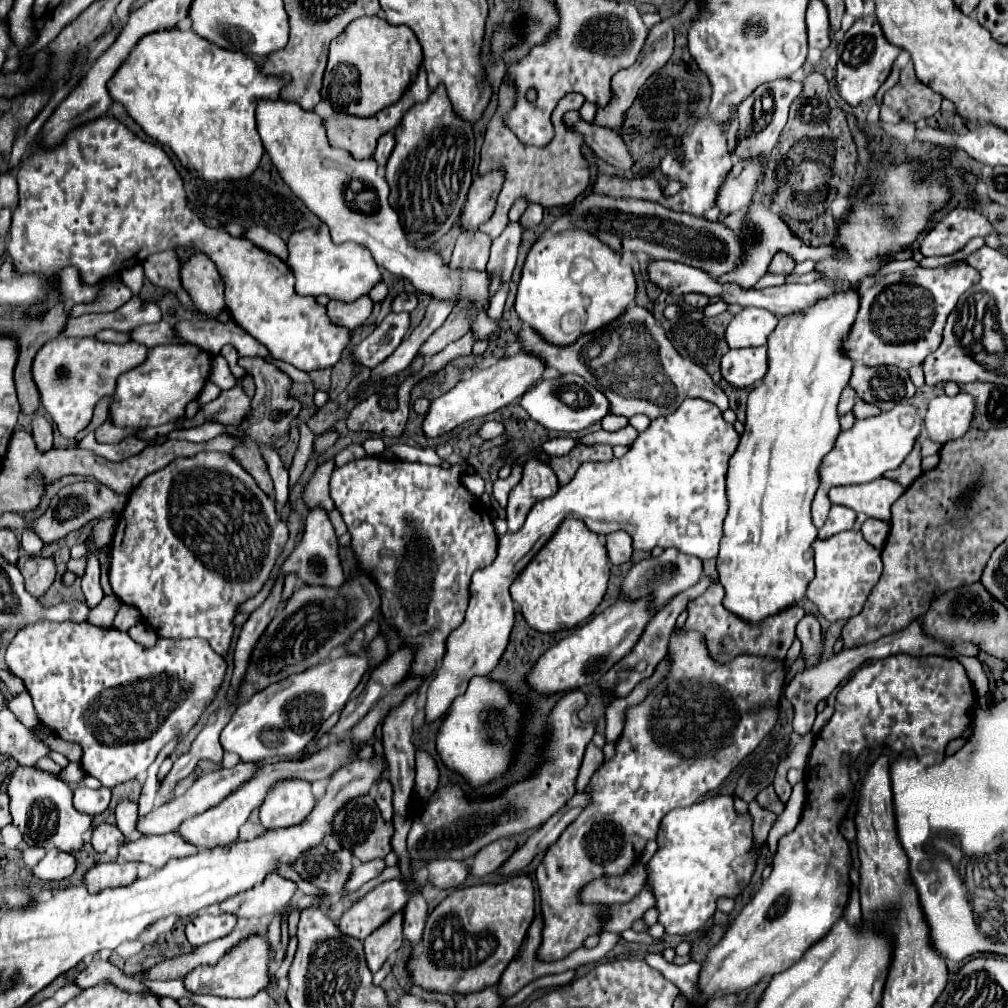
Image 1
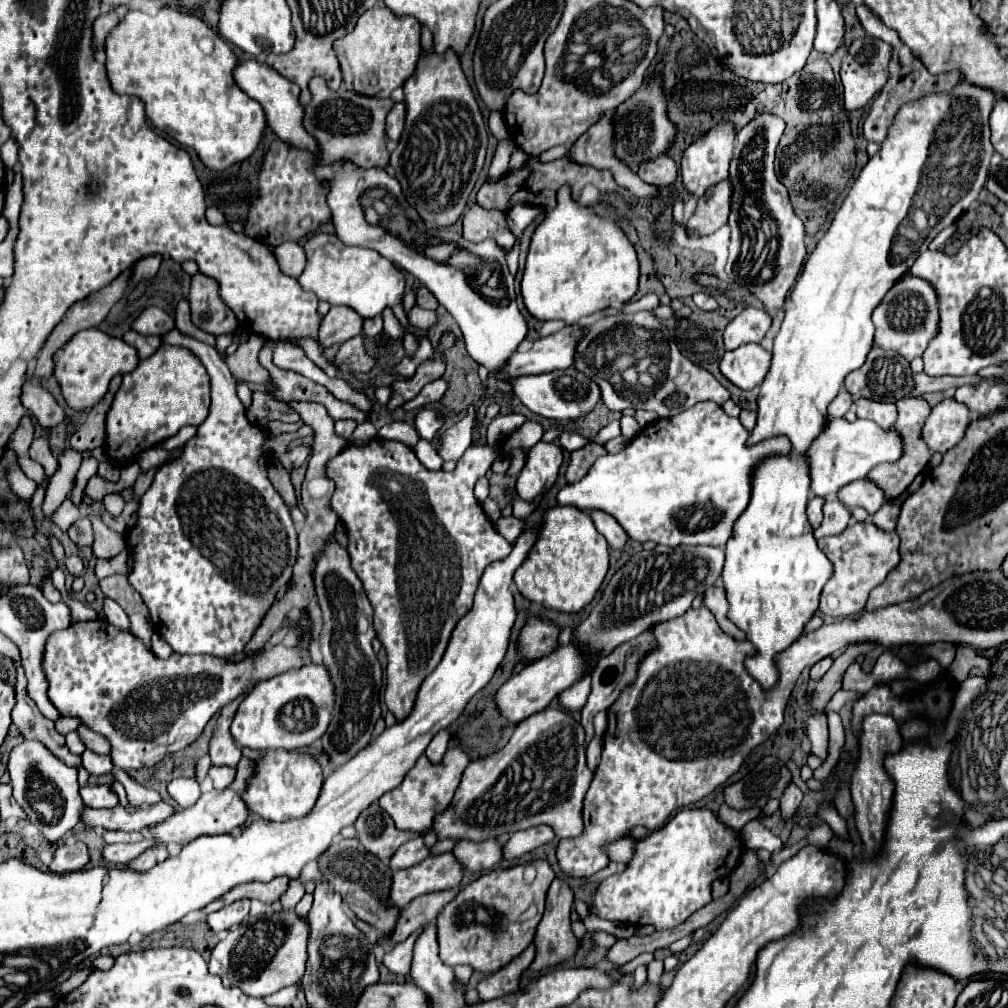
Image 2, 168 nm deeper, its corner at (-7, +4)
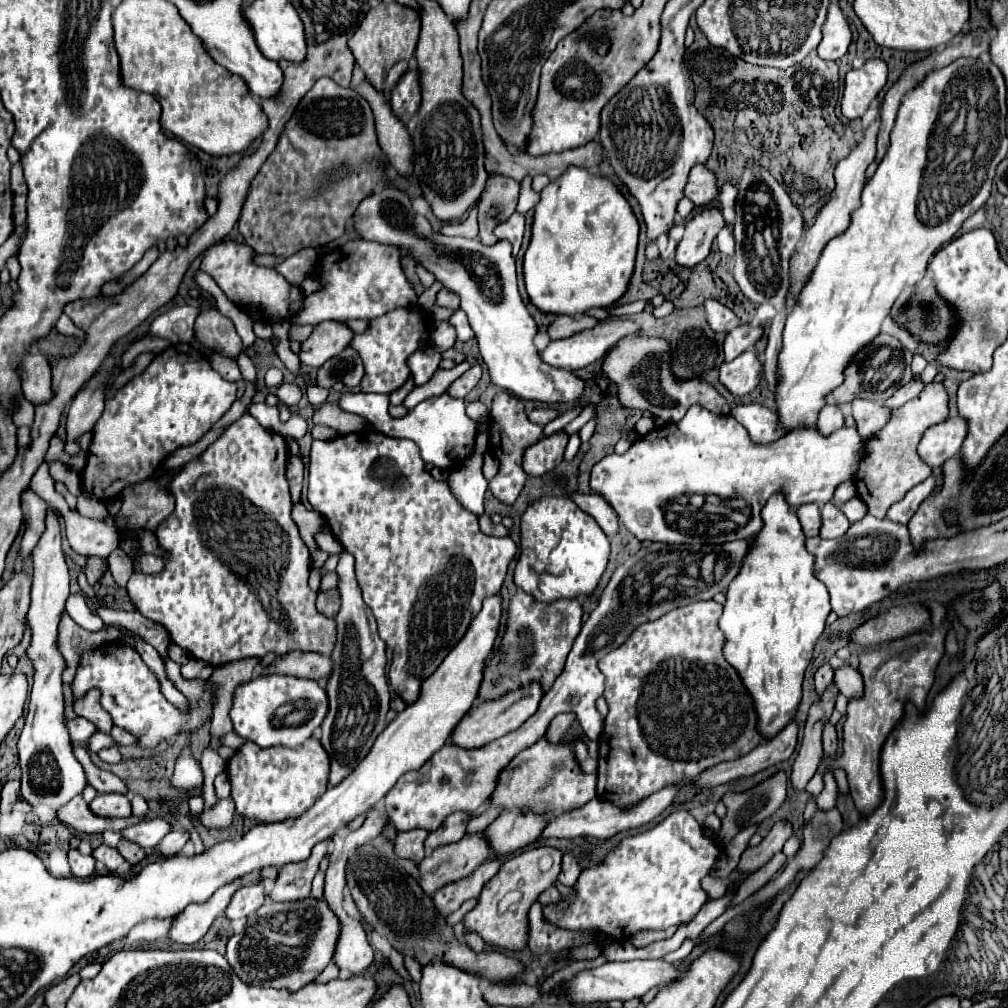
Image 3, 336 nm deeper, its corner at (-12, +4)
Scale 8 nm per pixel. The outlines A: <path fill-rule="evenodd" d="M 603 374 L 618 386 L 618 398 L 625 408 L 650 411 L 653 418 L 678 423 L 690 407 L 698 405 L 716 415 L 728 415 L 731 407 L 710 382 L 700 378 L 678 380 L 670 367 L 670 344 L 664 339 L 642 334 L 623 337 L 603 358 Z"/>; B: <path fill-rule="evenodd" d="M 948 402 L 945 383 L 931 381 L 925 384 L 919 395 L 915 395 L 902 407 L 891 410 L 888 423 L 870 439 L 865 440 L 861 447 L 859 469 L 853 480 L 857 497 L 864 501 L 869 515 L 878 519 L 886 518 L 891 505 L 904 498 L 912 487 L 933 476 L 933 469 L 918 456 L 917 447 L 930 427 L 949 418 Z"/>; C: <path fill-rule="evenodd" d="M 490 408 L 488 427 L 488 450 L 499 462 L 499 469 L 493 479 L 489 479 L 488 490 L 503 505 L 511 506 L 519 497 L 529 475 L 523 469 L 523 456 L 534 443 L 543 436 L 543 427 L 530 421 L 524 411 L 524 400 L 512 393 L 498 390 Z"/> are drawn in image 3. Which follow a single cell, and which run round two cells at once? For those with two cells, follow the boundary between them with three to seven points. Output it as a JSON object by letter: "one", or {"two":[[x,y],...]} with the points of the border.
{"A":"one","B":"one","C":"one"}

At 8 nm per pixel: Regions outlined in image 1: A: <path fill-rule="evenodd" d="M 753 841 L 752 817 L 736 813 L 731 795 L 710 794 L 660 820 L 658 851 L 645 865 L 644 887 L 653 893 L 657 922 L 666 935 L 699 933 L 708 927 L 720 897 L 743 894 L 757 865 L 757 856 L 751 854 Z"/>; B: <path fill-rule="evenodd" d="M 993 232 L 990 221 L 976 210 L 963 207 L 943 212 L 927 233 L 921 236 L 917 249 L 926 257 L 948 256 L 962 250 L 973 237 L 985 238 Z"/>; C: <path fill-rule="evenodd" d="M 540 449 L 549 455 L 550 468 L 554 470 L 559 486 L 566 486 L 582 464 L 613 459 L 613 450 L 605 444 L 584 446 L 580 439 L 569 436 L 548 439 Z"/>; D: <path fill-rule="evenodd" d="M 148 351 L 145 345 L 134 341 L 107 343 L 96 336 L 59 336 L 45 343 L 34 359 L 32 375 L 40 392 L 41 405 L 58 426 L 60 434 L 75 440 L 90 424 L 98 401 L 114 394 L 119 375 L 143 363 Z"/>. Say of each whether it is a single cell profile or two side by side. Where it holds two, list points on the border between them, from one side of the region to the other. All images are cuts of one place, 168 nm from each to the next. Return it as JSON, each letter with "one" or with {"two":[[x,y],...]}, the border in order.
{"A":"one","B":"one","C":{"two":[[580,444],[565,454],[550,458]]},"D":"one"}

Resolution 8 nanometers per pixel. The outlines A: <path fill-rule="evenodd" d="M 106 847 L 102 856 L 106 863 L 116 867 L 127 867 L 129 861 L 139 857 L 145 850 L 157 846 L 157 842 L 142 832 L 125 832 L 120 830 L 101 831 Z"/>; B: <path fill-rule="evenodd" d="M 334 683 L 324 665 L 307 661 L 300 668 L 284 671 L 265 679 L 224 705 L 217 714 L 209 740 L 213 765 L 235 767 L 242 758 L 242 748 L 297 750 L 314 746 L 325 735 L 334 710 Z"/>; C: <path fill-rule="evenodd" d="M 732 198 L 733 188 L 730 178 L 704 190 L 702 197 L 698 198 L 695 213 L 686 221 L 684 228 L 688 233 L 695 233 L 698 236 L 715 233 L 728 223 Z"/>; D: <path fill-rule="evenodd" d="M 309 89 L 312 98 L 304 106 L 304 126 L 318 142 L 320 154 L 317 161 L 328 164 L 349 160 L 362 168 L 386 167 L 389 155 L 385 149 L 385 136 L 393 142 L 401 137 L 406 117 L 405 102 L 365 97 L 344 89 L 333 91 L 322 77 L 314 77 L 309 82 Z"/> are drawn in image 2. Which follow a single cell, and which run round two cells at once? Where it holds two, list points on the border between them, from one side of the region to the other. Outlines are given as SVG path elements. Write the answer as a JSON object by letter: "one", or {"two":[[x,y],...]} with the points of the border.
{"A":{"two":[[146,836],[135,842],[106,844]]},"B":{"two":[[247,693],[238,704],[229,725],[230,735],[241,748]]},"C":"one","D":{"two":[[395,102],[385,117],[386,135]]}}

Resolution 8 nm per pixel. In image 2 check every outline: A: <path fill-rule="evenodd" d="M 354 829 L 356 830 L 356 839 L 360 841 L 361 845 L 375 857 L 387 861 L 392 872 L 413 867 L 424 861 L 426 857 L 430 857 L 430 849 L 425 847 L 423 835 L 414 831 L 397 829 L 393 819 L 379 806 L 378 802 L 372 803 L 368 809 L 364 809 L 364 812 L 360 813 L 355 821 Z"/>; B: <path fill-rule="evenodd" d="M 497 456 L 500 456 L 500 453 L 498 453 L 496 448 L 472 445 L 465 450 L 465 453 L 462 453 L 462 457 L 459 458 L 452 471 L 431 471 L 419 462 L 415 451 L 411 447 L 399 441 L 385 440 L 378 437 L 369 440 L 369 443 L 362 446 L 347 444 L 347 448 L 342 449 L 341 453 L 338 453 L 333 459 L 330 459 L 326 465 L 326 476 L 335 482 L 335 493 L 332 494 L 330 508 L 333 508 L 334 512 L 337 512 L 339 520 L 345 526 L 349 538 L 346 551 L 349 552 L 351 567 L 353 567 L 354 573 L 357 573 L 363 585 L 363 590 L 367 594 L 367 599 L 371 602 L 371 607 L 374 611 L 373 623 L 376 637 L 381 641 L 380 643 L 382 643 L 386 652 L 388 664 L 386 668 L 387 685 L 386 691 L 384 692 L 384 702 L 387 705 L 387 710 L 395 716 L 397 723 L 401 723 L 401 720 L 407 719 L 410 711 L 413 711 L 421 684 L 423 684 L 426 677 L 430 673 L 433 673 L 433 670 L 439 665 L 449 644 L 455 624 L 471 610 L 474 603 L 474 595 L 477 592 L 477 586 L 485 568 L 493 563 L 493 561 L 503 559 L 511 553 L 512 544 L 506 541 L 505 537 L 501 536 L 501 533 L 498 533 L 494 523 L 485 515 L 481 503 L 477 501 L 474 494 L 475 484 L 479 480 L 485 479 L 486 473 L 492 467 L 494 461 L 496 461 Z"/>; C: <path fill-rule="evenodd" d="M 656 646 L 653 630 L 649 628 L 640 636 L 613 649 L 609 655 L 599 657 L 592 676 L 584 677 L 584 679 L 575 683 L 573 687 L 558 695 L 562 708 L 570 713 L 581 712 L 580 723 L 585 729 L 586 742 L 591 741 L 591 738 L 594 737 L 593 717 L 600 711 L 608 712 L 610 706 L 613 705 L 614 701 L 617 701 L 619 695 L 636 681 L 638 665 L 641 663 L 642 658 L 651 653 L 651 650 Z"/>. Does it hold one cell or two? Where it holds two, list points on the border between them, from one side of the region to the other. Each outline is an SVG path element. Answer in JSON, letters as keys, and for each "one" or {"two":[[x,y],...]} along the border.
{"A":{"two":[[422,836],[413,837],[403,843],[387,861]]},"B":"one","C":{"two":[[591,676],[589,692],[580,710]]}}

